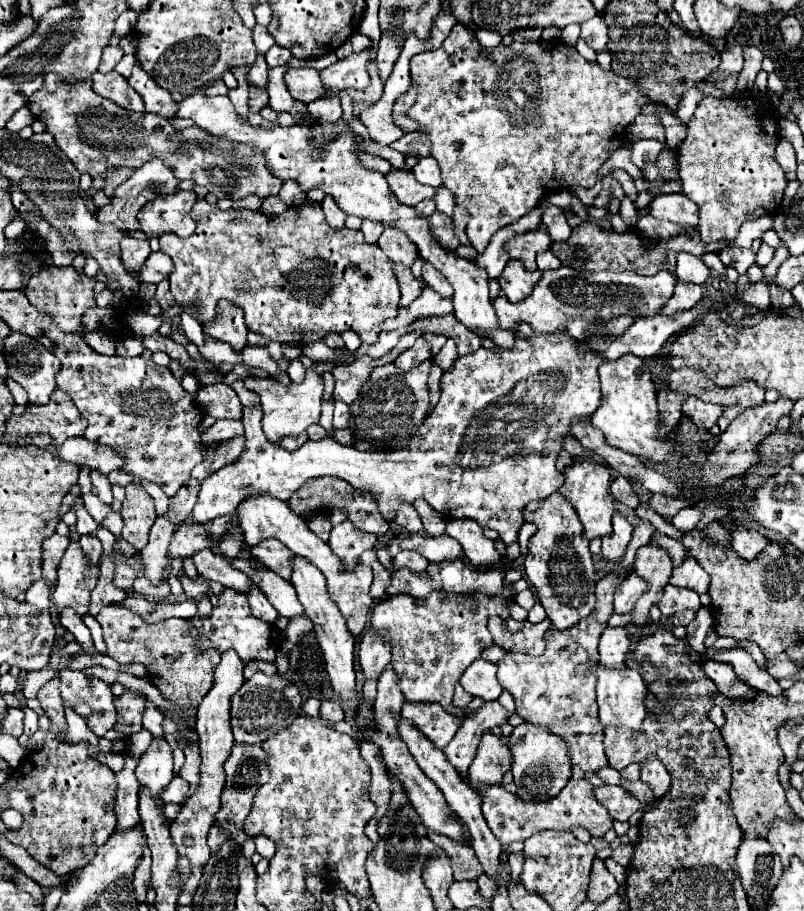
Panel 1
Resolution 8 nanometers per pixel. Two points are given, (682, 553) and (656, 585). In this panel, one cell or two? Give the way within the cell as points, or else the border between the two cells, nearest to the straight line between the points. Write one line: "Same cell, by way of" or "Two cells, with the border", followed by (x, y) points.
Two cells, with the border (651, 542), (659, 544), (661, 547), (664, 547), (669, 552), (669, 555), (672, 557), (674, 566)

